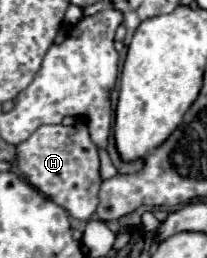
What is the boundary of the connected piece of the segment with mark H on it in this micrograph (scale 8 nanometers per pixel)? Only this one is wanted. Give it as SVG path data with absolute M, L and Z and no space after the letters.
M74 122L72 126L62 126L62 124L40 126L28 140L16 146L16 168L32 188L36 188L42 196L50 198L54 204L70 212L72 218L90 220L90 216L94 214L98 206L98 188L102 184L100 158L98 158L98 148L90 140L88 126L84 122Z

